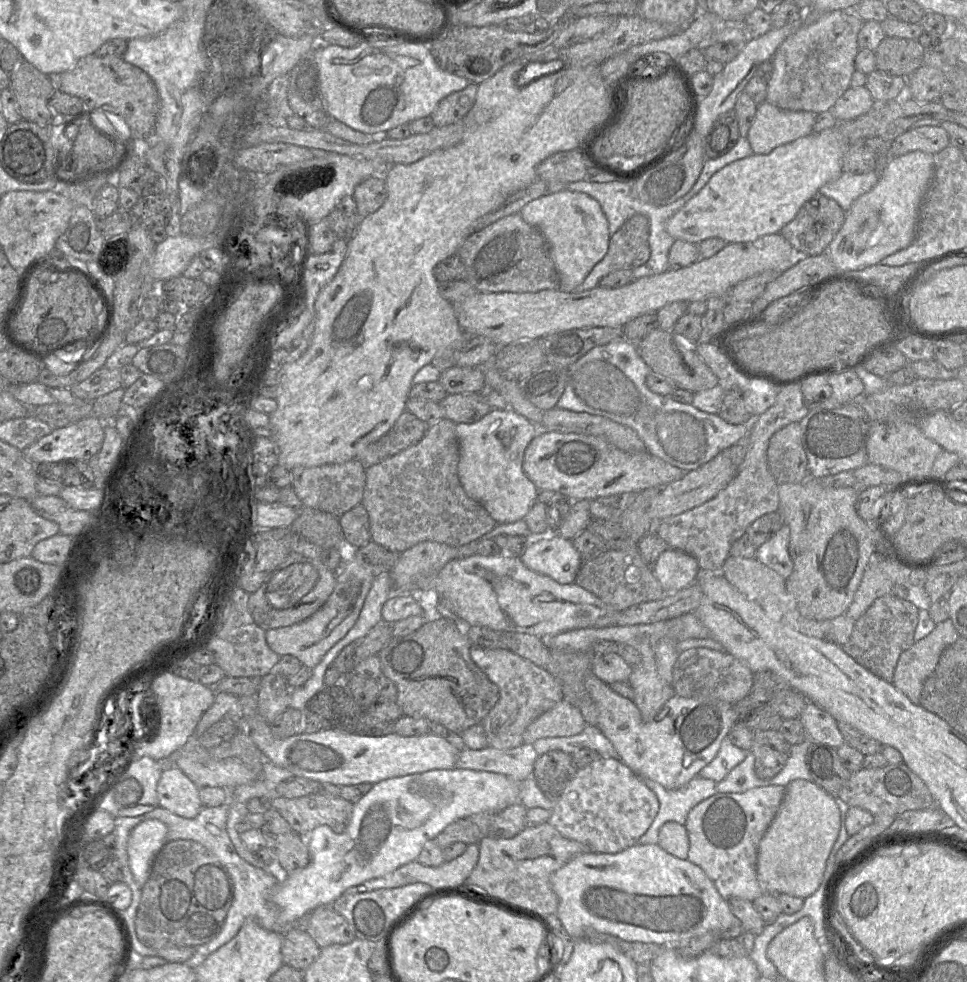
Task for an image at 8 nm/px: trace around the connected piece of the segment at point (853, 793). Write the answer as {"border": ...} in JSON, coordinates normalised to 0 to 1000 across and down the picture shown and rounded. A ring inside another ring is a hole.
{"border":[[[934,776],[917,778],[912,782],[896,783],[880,787],[878,794],[867,807],[866,812],[877,821],[899,826],[903,831],[929,831],[939,825],[970,823],[957,796]]]}

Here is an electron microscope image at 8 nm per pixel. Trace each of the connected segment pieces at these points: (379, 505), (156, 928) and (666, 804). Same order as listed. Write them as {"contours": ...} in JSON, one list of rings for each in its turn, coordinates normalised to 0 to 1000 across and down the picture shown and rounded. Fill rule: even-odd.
{"contours":[[[[457,426],[444,433],[438,445],[421,457],[377,479],[377,497],[373,513],[382,524],[384,551],[415,563],[437,551],[477,557],[497,549],[514,532],[498,513],[487,508],[474,486],[475,451],[472,432]]],[[[184,854],[172,857],[162,869],[155,891],[146,904],[140,946],[143,957],[157,965],[205,964],[222,955],[241,919],[241,899],[233,882],[205,857]]],[[[721,789],[708,800],[692,804],[681,797],[665,793],[681,816],[681,826],[670,845],[662,852],[660,859],[679,859],[684,842],[693,836],[704,840],[709,838],[716,823],[740,809],[741,796]]]]}

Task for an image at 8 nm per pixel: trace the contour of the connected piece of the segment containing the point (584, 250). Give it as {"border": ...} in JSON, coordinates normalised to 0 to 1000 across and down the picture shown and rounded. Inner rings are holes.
{"border":[[[584,191],[548,205],[537,217],[564,241],[580,296],[594,297],[628,258],[631,244],[629,225],[619,207],[605,197]]]}

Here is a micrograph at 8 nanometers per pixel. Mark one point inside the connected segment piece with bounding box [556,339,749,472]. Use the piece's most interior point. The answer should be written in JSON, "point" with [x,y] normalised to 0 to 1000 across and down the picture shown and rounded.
{"point":[630,387]}

